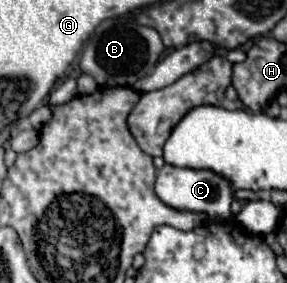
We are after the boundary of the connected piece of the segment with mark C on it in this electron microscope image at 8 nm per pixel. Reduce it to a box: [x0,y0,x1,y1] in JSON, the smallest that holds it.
[155,164,235,222]

